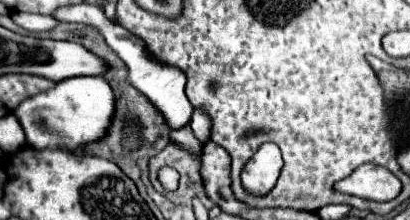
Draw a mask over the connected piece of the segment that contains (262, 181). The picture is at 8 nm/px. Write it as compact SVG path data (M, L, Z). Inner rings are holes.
M264 143L260 151L246 163L242 171L242 183L254 195L268 193L274 187L282 169L282 155L276 143Z

